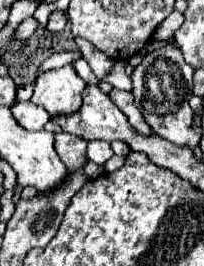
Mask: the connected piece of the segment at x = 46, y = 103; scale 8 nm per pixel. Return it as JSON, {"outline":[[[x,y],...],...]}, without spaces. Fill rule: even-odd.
{"outline":[[[65,65],[37,77],[31,101],[35,105],[43,105],[49,115],[73,113],[81,105],[81,93],[85,87],[87,83],[75,73],[73,65]]]}

